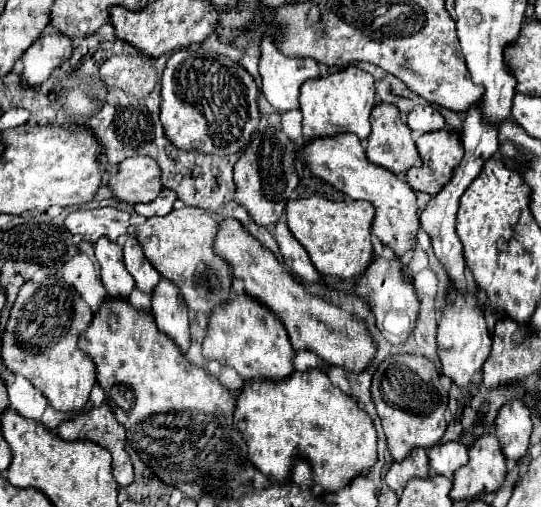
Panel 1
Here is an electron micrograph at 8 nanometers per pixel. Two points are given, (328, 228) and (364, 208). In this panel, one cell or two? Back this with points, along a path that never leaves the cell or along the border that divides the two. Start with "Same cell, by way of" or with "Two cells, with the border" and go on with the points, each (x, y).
Same cell, by way of (347, 222)

